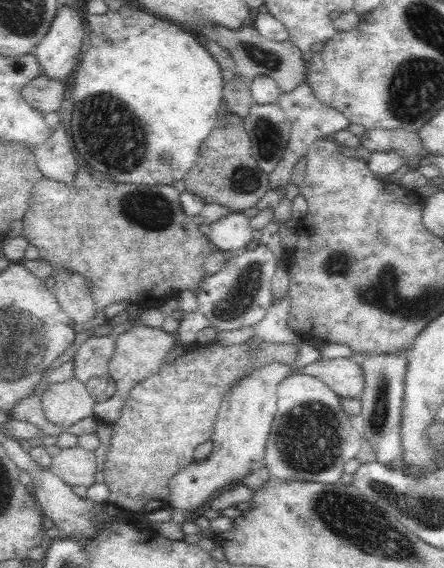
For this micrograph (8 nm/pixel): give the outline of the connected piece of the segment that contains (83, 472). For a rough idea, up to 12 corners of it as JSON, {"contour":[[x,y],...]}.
{"contour":[[81,446],[53,456],[51,472],[67,486],[97,482],[97,456]]}

